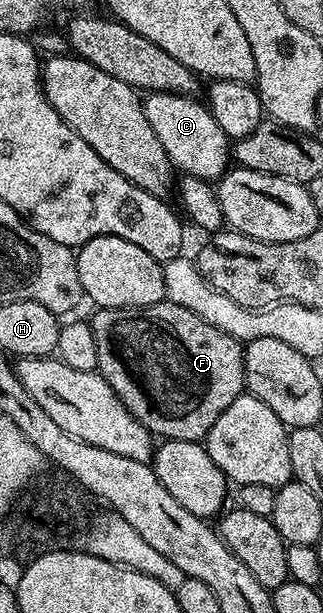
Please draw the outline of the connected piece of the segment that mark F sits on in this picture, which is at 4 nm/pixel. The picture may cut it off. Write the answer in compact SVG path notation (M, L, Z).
M166 300L140 308L126 308L123 310L101 308L96 313L97 315L91 318L91 325L95 332L95 352L99 352L97 370L101 377L107 380L107 384L111 384L115 396L119 396L119 400L123 400L127 412L131 412L131 416L135 416L135 420L139 420L139 424L143 424L148 428L150 434L158 439L168 440L174 438L175 440L187 440L188 442L201 442L205 435L209 433L211 424L215 424L215 420L219 420L219 416L223 416L226 408L245 390L245 351L242 343L231 336L227 336L227 332L219 332L219 328L207 324L207 320L199 320L199 316L195 316L195 312L187 312L187 308L179 308L179 304Z

